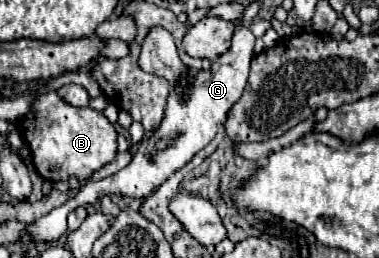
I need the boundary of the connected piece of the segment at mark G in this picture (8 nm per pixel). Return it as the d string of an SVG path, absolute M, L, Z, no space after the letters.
M239 23L235 27L233 33L233 45L231 49L221 55L217 61L211 63L211 69L207 71L197 71L197 69L189 69L181 63L173 37L161 29L155 27L141 49L141 57L139 57L139 67L147 73L155 73L157 77L165 77L169 81L171 93L167 99L167 107L165 107L165 117L161 121L161 125L139 143L137 153L133 155L131 163L121 169L119 173L97 181L97 183L87 183L71 201L67 201L63 207L53 209L51 213L47 213L45 217L37 219L29 231L31 231L31 241L55 241L59 239L65 231L67 231L67 215L71 209L75 207L85 207L85 205L93 205L101 195L109 195L109 193L121 193L127 197L147 197L147 193L151 193L151 189L155 189L155 185L161 185L171 173L175 173L177 169L181 169L185 163L189 163L193 159L193 155L197 151L201 151L223 127L227 113L231 111L231 107L241 99L245 85L247 85L247 75L249 75L249 63L253 59L253 47L255 47L255 35L251 33L251 29L243 23Z

